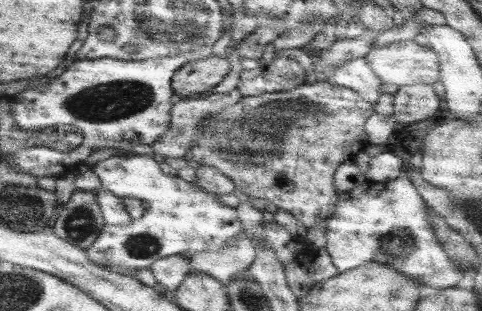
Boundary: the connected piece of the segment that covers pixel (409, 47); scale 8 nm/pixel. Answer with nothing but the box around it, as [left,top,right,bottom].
[364,39,438,86]

